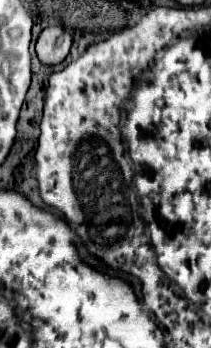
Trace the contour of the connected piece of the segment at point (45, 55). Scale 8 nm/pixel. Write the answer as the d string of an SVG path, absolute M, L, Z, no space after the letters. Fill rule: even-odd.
M50 26L46 30L42 30L38 42L36 42L36 54L40 58L42 64L60 64L72 46L72 36L68 32L64 32L64 28L60 26Z

